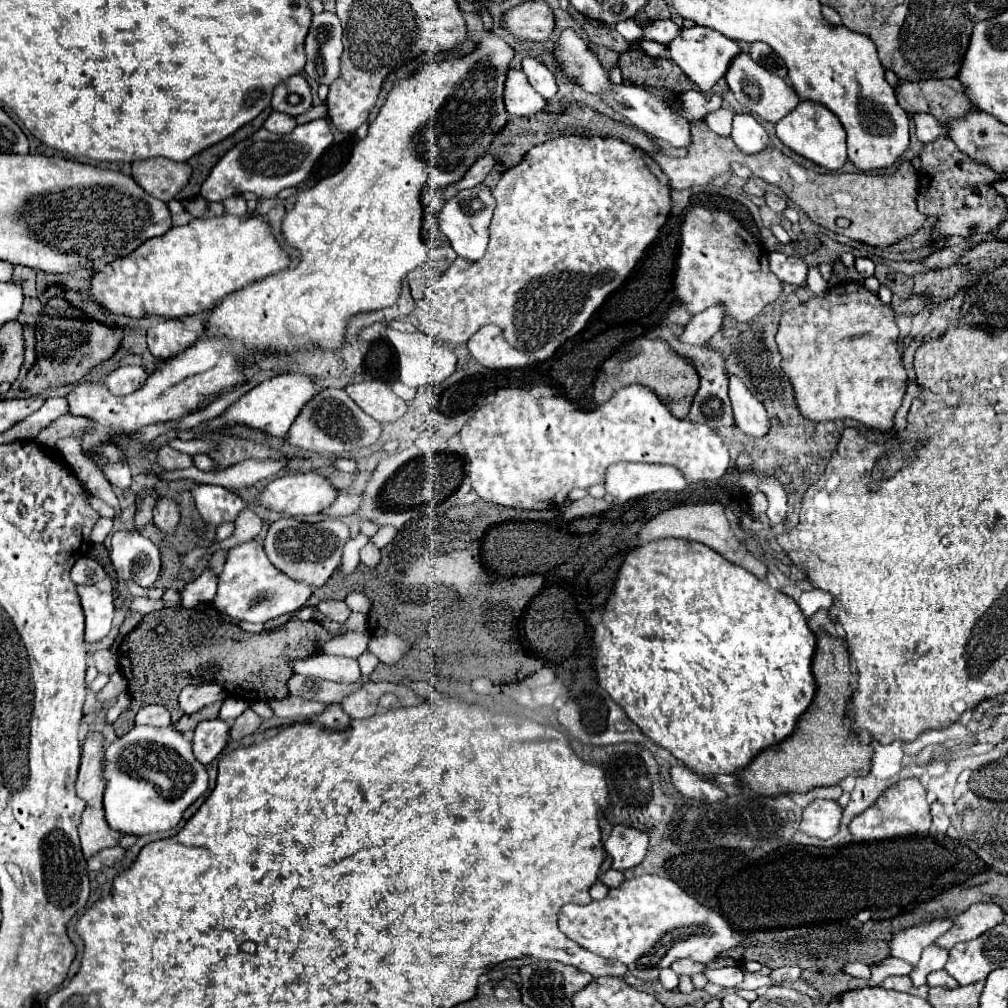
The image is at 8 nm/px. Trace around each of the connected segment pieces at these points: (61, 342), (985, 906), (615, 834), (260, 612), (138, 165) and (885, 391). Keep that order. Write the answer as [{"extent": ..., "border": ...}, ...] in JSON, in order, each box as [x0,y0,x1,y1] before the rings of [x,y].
[{"extent":[22,297,124,395],"border":[[[52,297],[42,313],[36,315],[36,365],[22,381],[22,389],[30,395],[54,389],[62,383],[80,381],[100,361],[110,359],[124,337],[124,329],[94,319],[62,317],[62,297]]]},{"extent":[936,903,1006,949],"border":[[[976,903],[968,911],[960,913],[956,917],[956,925],[936,939],[936,945],[944,949],[952,949],[956,943],[976,939],[988,929],[994,929],[994,925],[1000,925],[1006,921],[1006,913],[996,903]]]},{"extent":[604,825,648,871],"border":[[[616,825],[604,841],[606,853],[612,857],[612,869],[626,871],[640,865],[648,851],[648,837],[636,829]]]},{"extent":[214,539,312,623],"border":[[[252,539],[228,549],[224,569],[218,577],[214,607],[230,615],[232,619],[266,623],[298,611],[300,607],[304,607],[310,595],[312,595],[312,585],[294,581],[292,577],[286,577],[286,573],[282,573],[280,569],[274,569],[270,559],[266,557],[264,547]]]},{"extent":[132,157,192,201],"border":[[[154,157],[132,163],[132,177],[138,185],[160,201],[174,199],[190,181],[192,169],[188,163],[174,163],[166,157]]]},{"extent":[776,281,908,431],"border":[[[854,281],[836,283],[822,297],[812,297],[796,309],[786,311],[780,319],[776,343],[782,355],[782,369],[794,385],[800,413],[810,421],[856,419],[866,427],[890,431],[908,385],[896,341],[898,333],[900,329],[892,305],[884,305],[876,293],[870,293],[864,285]]]}]

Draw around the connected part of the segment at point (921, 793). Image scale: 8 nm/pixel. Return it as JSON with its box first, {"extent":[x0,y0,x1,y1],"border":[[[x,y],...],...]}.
{"extent":[850,779,932,841],"border":[[[904,779],[896,785],[890,785],[864,813],[852,819],[850,833],[856,841],[876,841],[876,839],[890,839],[914,833],[928,833],[932,825],[930,805],[926,801],[926,789],[918,779]]]}

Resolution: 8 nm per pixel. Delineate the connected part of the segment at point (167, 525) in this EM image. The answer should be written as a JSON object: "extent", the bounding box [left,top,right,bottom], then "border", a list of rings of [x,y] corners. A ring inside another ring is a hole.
{"extent":[154,497,180,535],"border":[[[162,497],[162,501],[158,501],[158,505],[154,509],[154,525],[156,525],[156,529],[160,529],[164,535],[176,535],[178,523],[180,523],[178,505],[172,499]]]}

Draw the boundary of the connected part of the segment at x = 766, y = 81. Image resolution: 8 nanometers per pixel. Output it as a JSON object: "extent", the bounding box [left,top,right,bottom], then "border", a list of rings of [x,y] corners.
{"extent":[726,53,800,123],"border":[[[738,53],[738,57],[734,57],[730,69],[726,71],[726,83],[742,107],[746,107],[750,113],[756,113],[770,123],[778,123],[800,103],[792,85],[788,85],[784,79],[776,77],[768,69],[762,69],[756,61],[750,59],[748,53]]]}

